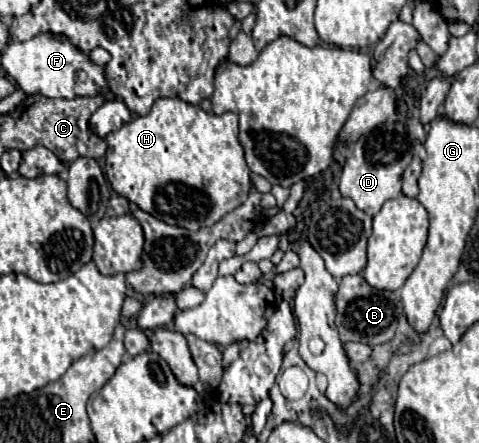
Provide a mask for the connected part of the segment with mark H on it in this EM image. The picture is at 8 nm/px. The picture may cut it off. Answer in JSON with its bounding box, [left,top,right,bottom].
[104,97,250,231]

